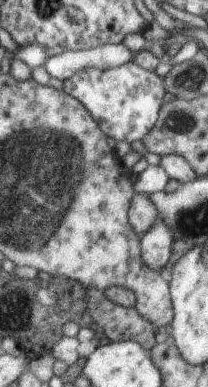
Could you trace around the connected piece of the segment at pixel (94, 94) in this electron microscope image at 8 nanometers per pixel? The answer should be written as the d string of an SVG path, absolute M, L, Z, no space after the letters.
M134 61L113 68L80 70L63 81L62 90L83 104L107 137L128 143L142 140L156 125L166 93L164 78Z

